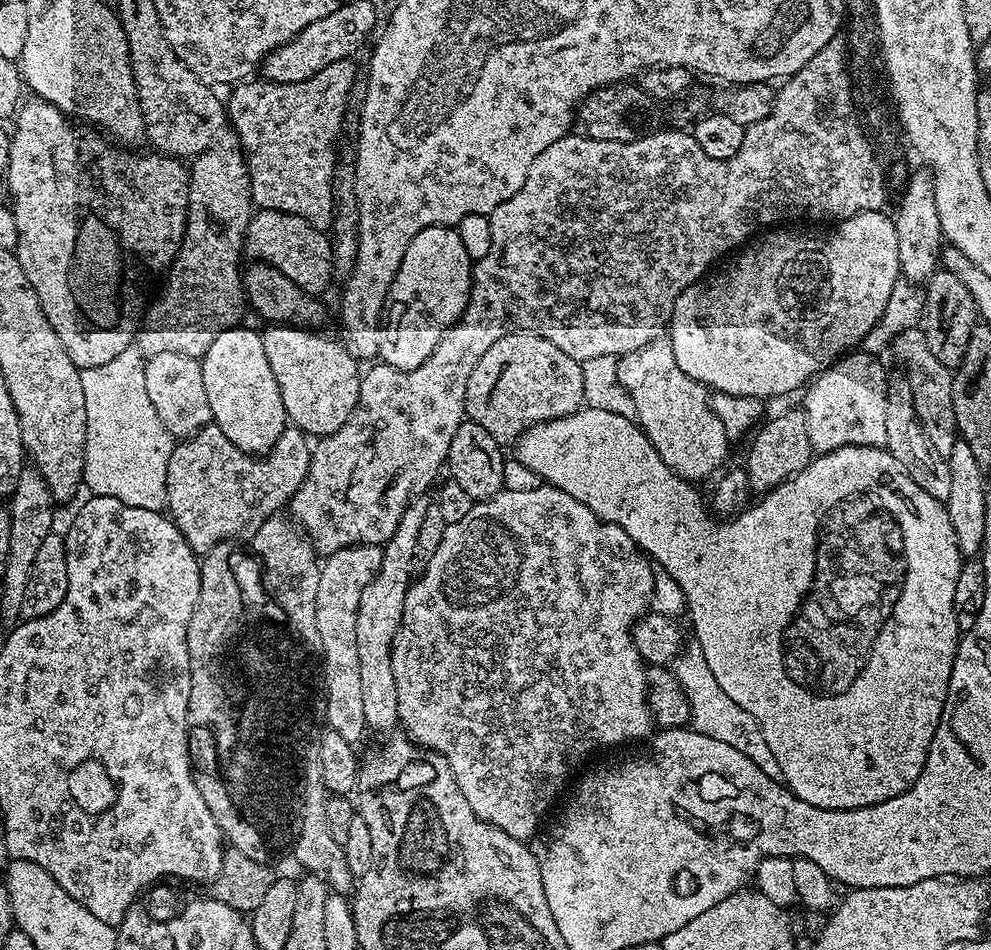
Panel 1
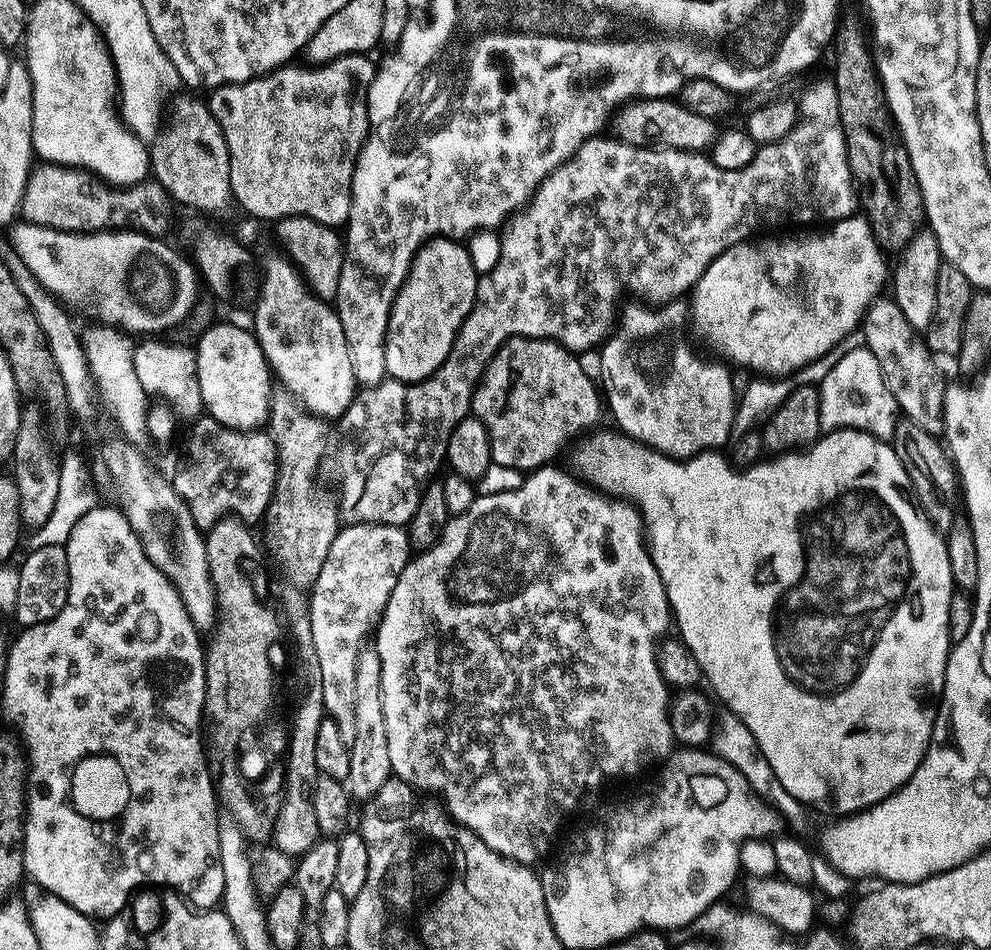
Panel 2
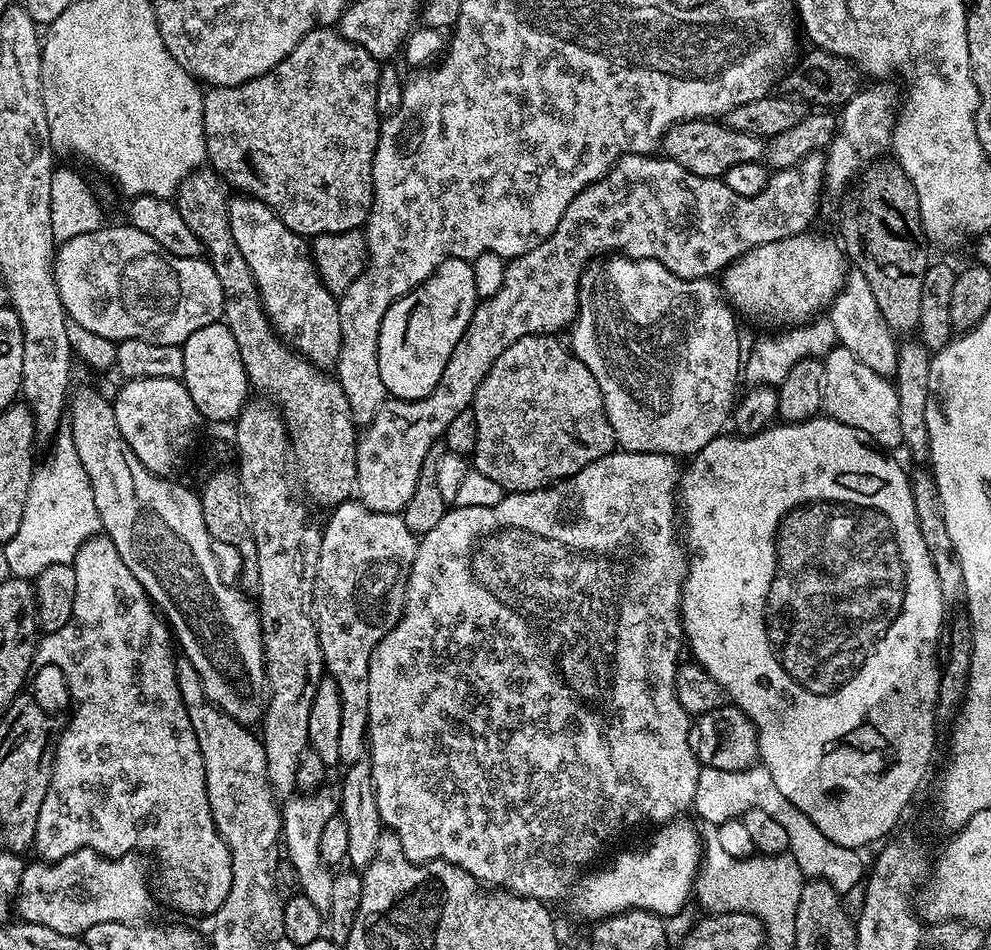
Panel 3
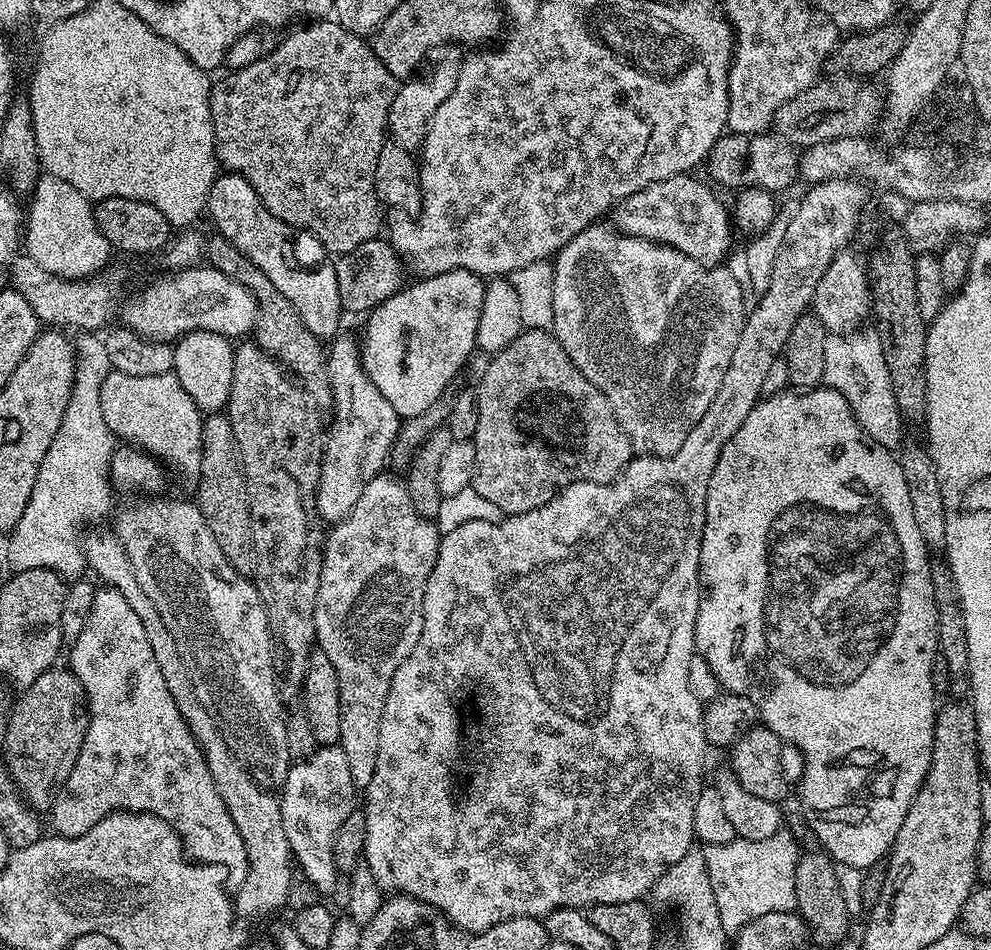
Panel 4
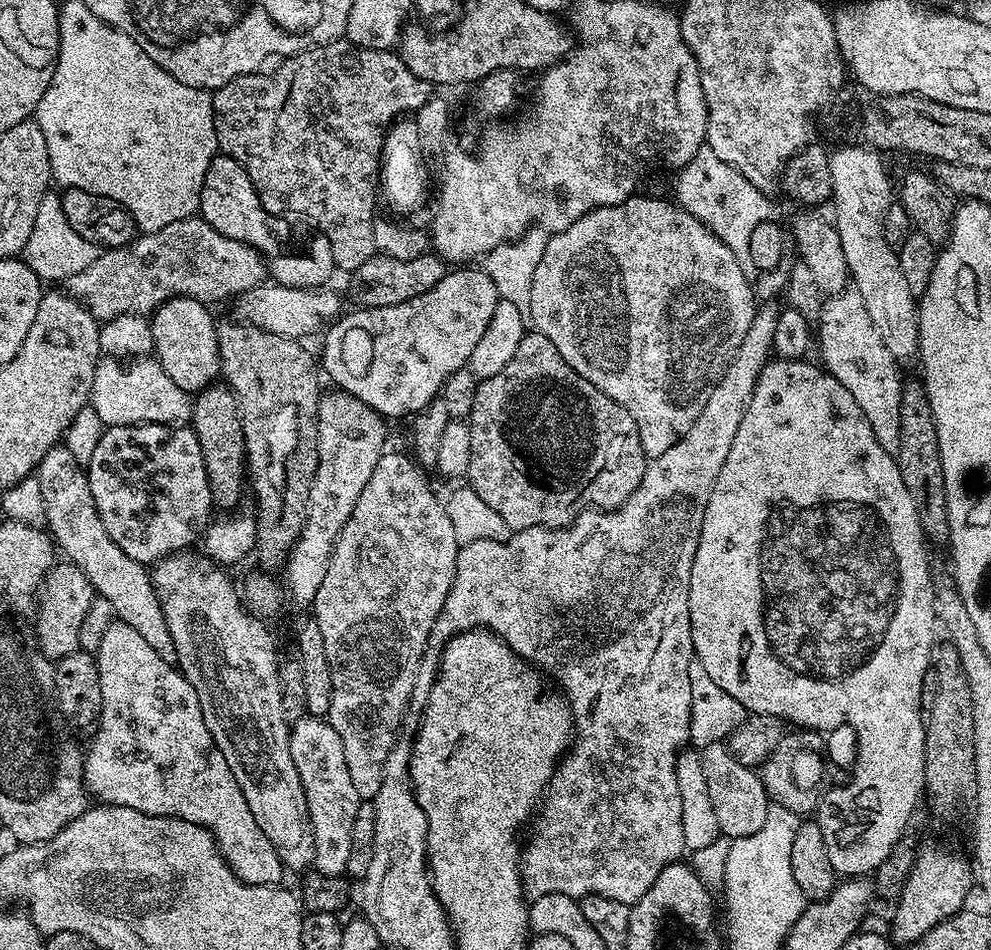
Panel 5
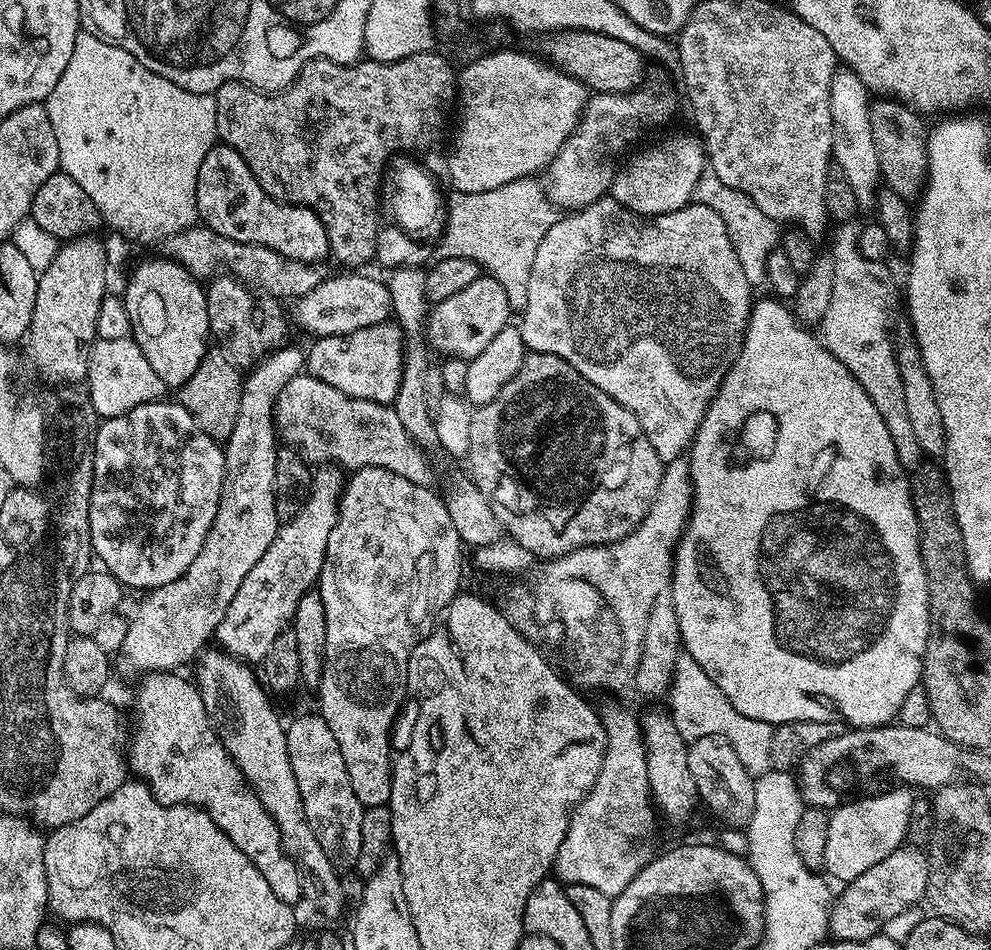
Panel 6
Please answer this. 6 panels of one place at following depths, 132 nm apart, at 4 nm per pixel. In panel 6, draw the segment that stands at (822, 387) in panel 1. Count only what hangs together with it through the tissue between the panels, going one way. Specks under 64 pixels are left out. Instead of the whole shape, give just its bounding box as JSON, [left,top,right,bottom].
[818,220,922,470]

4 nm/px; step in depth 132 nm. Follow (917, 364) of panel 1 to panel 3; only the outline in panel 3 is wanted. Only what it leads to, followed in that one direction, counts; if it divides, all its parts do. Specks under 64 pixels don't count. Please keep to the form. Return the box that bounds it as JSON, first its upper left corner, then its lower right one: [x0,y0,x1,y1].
[830,271,898,378]

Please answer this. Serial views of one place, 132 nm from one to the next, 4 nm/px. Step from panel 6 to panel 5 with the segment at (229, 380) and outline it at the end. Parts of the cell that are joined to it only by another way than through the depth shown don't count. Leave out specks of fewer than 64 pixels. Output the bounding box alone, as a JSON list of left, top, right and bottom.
[190,382,246,510]

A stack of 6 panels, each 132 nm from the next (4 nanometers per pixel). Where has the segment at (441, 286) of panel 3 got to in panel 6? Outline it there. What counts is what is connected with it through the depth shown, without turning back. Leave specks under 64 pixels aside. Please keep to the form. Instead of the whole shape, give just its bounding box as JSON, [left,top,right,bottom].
[306,274,510,404]

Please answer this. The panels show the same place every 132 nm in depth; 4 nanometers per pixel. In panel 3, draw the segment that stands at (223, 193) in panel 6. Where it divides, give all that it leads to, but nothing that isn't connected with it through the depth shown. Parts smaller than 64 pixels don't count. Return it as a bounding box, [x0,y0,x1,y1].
[228,194,342,369]

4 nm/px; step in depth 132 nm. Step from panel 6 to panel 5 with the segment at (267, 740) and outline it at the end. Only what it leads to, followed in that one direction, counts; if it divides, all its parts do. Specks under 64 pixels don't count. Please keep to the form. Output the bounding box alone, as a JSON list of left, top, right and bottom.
[150,550,316,873]

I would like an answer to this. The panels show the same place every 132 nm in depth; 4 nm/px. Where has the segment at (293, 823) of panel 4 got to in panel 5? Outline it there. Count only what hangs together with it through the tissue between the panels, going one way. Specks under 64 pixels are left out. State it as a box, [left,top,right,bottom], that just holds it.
[288,714,362,876]

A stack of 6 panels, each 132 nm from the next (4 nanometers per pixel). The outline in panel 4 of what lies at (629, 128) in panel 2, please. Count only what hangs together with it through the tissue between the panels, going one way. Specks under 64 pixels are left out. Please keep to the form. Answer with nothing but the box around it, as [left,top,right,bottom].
[706,131,800,194]

